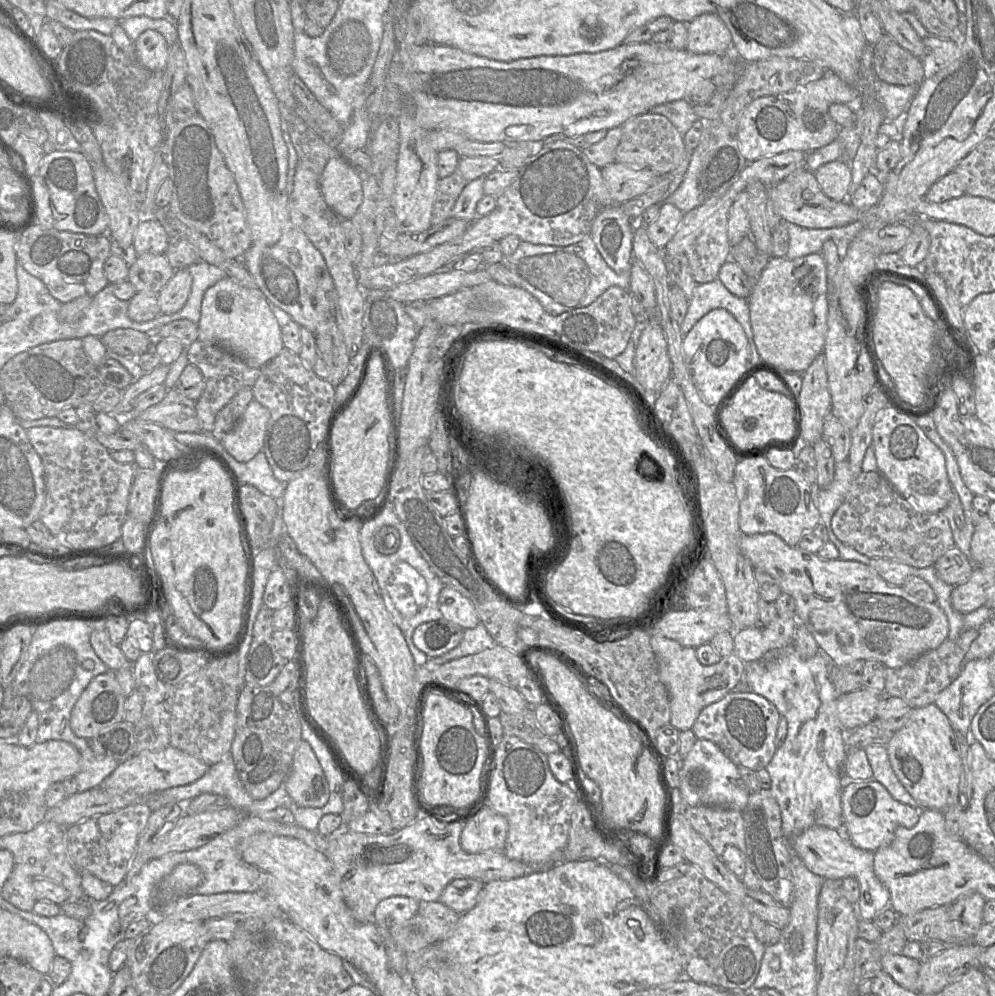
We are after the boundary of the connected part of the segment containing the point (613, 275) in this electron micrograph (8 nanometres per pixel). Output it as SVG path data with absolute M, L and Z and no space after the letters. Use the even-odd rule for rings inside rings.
M590 234L567 246L551 246L520 241L516 250L502 262L511 274L512 285L533 295L550 314L584 307L611 286L628 289L630 273L616 273L602 258Z

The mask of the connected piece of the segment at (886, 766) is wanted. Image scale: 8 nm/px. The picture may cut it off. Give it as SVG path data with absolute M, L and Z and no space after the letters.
M870 745L864 749L873 771L873 779L881 783L895 800L921 811L931 810L922 808L901 784L892 769L885 745Z

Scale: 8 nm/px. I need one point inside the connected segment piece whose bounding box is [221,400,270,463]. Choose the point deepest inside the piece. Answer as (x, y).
(246, 439)

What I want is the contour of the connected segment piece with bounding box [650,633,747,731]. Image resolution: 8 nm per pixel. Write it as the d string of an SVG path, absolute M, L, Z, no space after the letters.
M658 633L651 634L650 645L658 663L660 680L665 685L670 698L671 717L669 724L679 731L691 730L700 712L705 707L719 701L743 683L747 665L733 653L721 658L716 664L702 665L697 659L696 648L682 646L677 641L668 639Z

